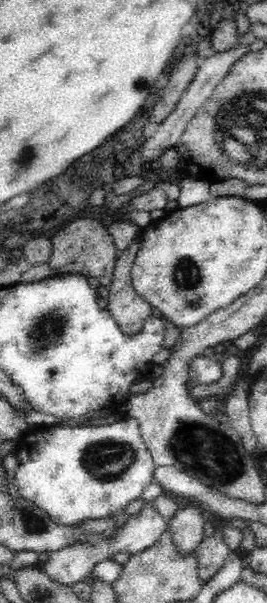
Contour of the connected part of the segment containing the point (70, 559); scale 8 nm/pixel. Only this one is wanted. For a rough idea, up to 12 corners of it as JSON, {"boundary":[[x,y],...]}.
{"boundary":[[148,504],[98,542],[50,552],[44,574],[72,586],[116,552],[154,546],[168,522]]}

